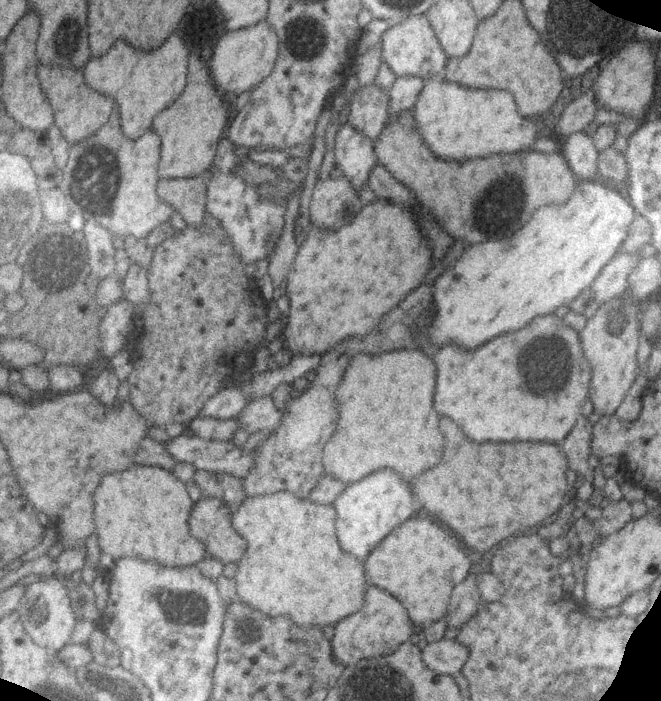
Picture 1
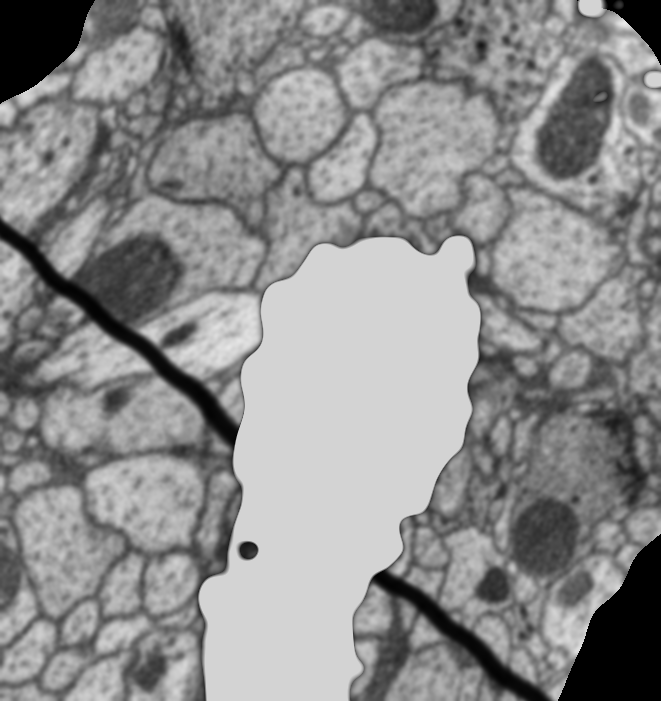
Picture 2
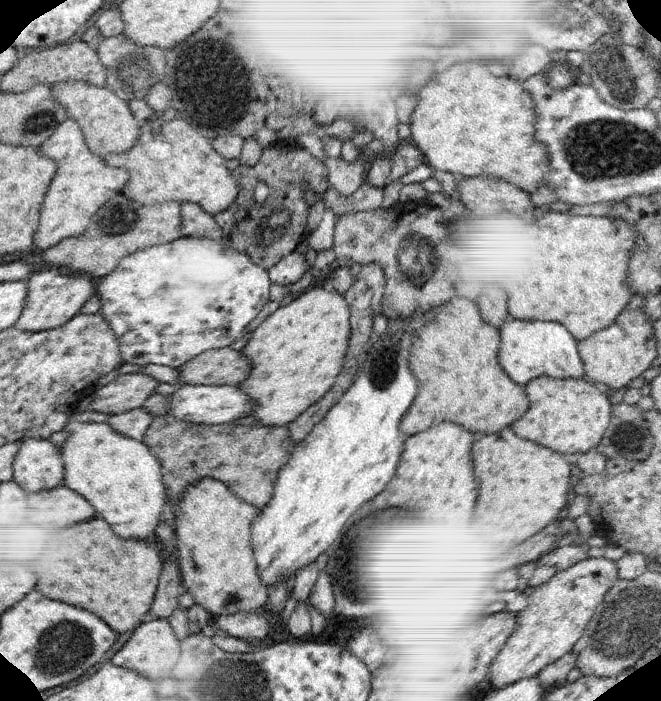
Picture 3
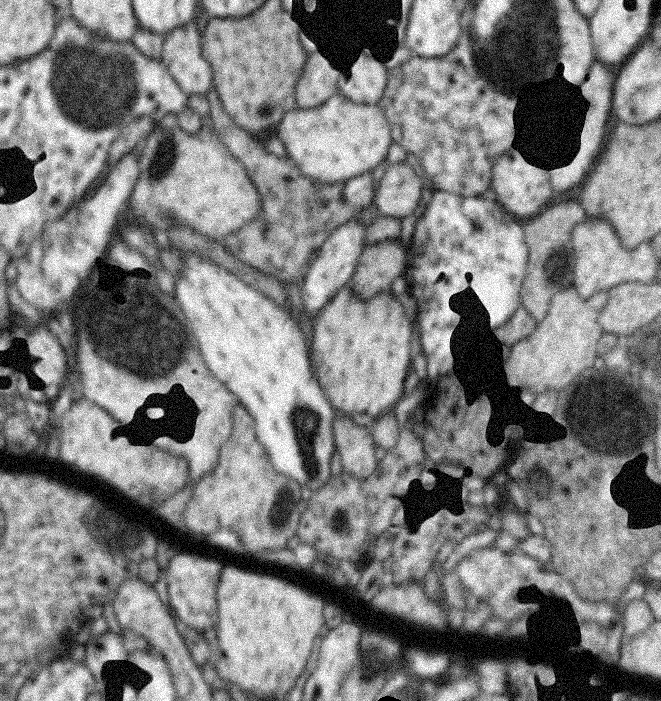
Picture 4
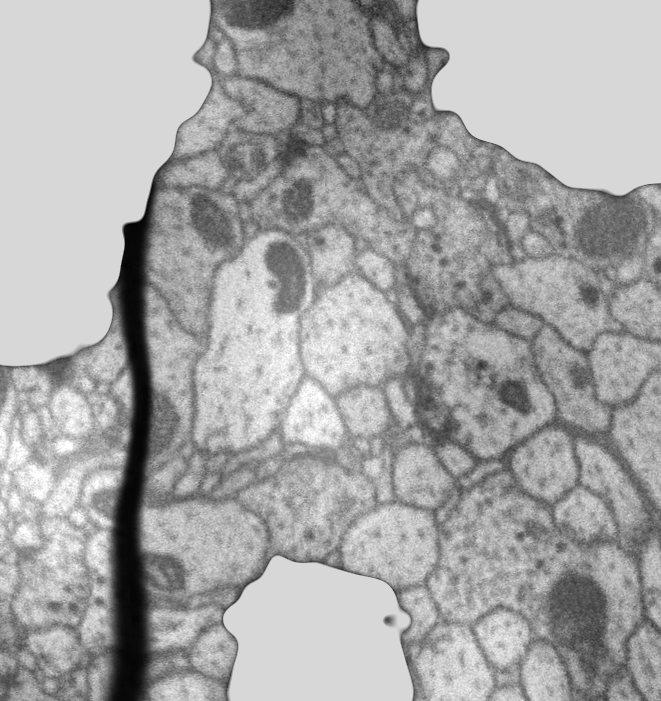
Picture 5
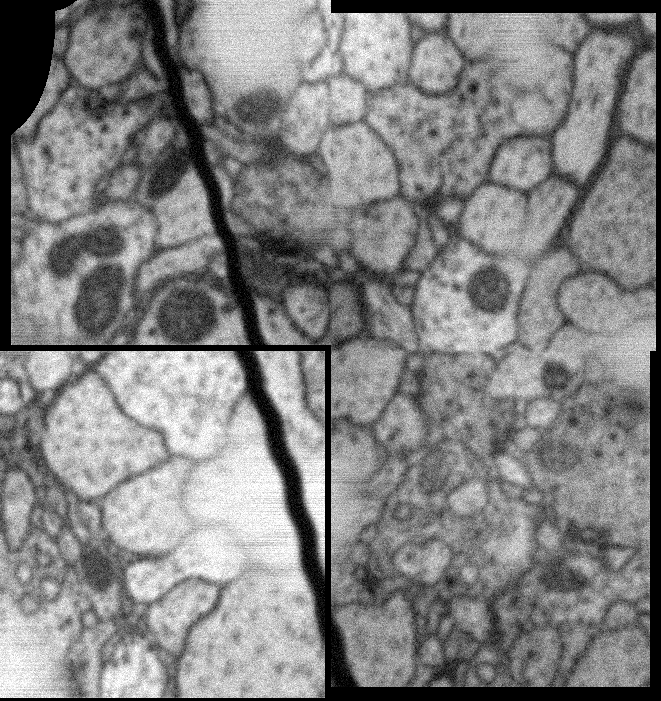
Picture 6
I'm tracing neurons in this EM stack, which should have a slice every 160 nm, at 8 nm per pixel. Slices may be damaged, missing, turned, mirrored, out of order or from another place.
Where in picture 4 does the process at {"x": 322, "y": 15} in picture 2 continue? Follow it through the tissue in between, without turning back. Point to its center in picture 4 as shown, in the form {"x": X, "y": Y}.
{"x": 140, "y": 608}

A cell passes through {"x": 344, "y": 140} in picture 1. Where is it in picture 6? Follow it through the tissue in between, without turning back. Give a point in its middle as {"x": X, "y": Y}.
{"x": 307, "y": 302}

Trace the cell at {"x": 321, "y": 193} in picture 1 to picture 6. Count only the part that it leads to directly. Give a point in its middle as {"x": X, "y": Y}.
{"x": 339, "y": 318}

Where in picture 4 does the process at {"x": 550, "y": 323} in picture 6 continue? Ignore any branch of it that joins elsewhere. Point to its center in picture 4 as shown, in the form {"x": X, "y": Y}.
{"x": 550, "y": 268}

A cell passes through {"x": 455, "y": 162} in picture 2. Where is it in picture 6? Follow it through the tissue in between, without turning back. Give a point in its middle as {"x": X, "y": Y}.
{"x": 251, "y": 669}

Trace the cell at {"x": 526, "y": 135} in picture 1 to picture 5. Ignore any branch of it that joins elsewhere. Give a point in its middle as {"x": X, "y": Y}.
{"x": 392, "y": 547}

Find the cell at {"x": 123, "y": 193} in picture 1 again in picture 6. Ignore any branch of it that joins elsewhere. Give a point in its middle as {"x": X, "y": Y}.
{"x": 550, "y": 365}

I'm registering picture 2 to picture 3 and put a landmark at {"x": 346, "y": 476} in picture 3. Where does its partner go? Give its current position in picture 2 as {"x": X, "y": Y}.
{"x": 210, "y": 322}

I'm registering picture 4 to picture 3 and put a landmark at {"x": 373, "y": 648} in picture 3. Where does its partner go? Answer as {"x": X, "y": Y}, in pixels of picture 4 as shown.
{"x": 33, "y": 270}

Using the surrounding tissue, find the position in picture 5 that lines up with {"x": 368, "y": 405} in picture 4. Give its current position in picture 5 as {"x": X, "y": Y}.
{"x": 347, "y": 310}

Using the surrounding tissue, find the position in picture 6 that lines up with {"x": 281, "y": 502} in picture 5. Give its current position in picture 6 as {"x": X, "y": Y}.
{"x": 262, "y": 209}

